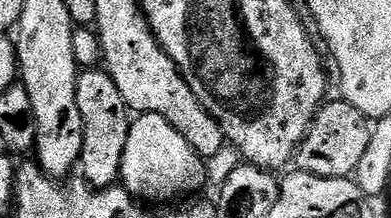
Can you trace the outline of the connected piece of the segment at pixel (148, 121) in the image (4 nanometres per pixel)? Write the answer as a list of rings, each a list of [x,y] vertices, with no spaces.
[[[141,112],[131,121],[120,174],[123,187],[145,201],[168,200],[164,202],[176,202],[179,201],[176,200],[179,196],[188,196],[191,192],[196,192],[200,187],[209,183],[205,157],[196,153],[196,147],[188,141],[187,137],[167,117],[153,112]]]

